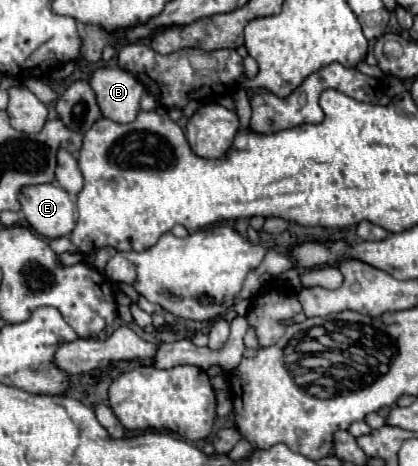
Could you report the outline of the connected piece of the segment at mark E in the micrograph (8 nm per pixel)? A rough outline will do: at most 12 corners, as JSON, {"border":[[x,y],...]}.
{"border":[[56,184],[22,188],[28,224],[54,240],[74,230],[76,204]]}

